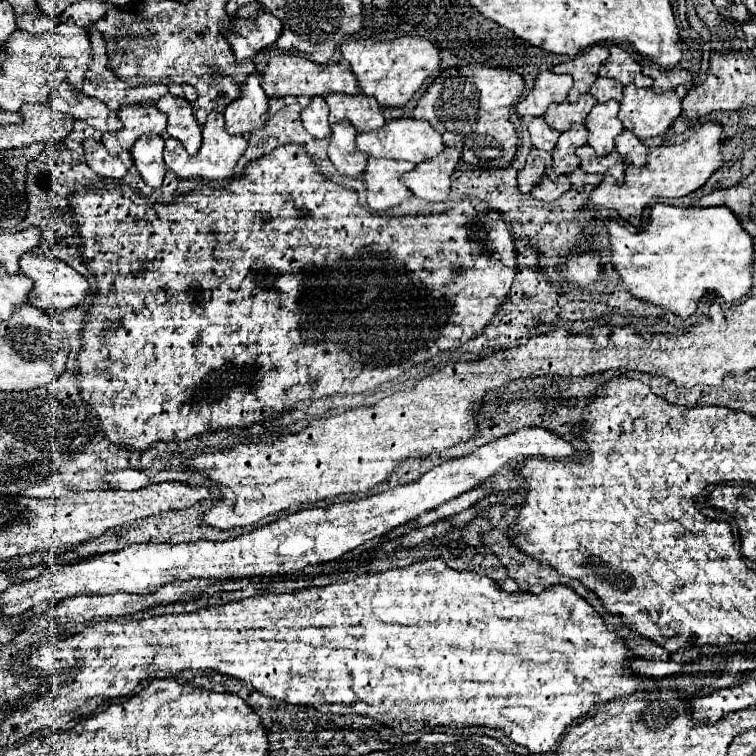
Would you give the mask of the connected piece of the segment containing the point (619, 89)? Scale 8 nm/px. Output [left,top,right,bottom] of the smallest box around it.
[589,78,623,102]

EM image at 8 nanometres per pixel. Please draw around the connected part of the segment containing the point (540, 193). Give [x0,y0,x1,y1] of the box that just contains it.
[531,178,569,202]

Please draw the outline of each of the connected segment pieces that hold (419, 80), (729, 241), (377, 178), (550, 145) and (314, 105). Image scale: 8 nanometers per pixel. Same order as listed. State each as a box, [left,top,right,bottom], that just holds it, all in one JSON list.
[[341,36,441,106],[607,204,755,318],[363,158,413,212],[529,116,559,152],[301,96,331,138]]

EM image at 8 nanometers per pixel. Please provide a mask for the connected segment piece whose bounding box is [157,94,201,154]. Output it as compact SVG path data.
M163 96L157 108L167 114L167 134L181 140L189 154L197 154L201 148L201 126L193 118L191 104L177 96Z

